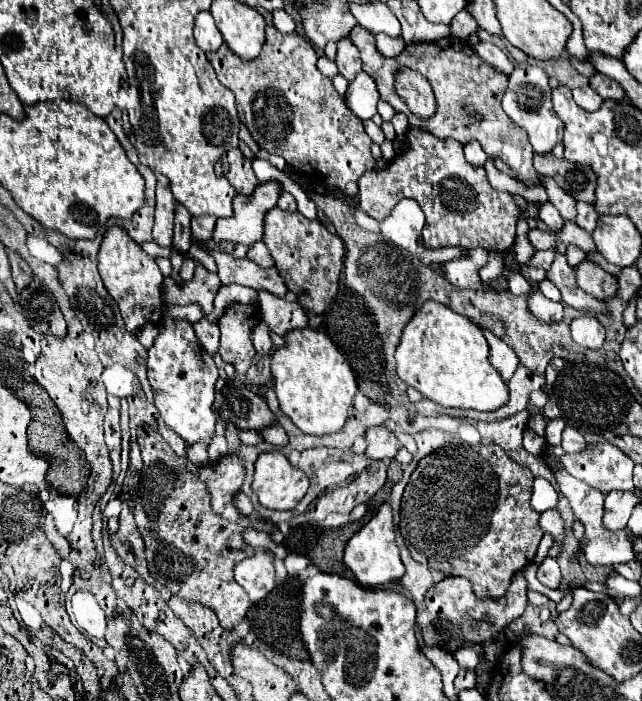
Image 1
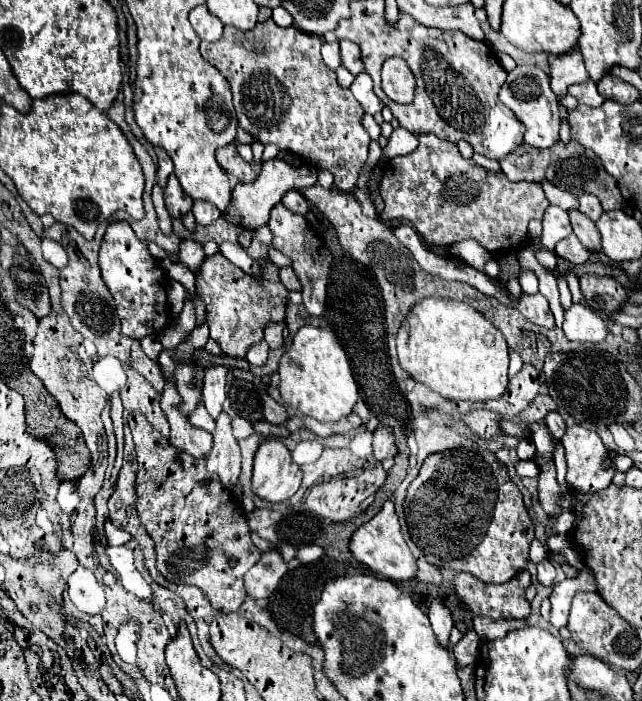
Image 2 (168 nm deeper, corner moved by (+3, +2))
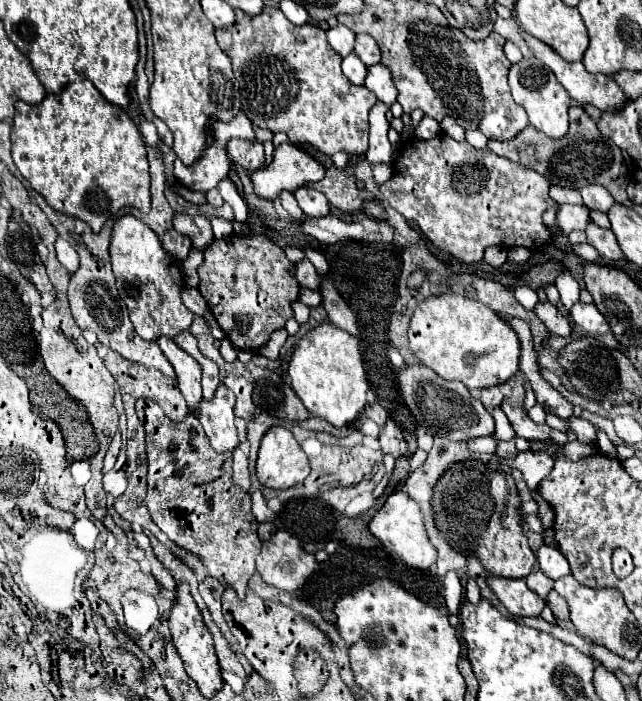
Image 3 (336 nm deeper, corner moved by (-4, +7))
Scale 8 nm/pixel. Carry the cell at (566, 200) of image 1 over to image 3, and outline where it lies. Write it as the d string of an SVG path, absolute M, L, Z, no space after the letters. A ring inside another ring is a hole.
M592 222L590 228L586 228L586 240L588 240L588 244L592 244L602 254L604 260L608 260L608 262L624 260L624 252L620 250L614 232L604 230Z

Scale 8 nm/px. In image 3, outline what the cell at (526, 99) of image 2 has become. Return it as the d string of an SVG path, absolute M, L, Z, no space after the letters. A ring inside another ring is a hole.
M522 58L518 64L512 64L508 72L508 84L512 90L514 102L524 106L530 124L534 124L538 130L542 130L550 138L562 138L568 132L568 108L570 108L570 96L566 96L566 90L556 80L554 72L546 68L536 58Z

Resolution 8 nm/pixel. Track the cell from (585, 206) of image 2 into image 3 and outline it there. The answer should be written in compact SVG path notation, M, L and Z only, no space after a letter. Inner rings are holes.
M588 184L580 190L584 204L590 210L600 210L600 212L608 212L610 206L614 204L614 198L610 196L610 192L598 184Z

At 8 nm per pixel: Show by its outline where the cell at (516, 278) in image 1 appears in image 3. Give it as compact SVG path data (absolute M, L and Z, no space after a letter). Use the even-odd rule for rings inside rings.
M520 286L514 290L514 294L522 302L522 306L528 310L534 310L534 306L538 304L538 294L530 286Z

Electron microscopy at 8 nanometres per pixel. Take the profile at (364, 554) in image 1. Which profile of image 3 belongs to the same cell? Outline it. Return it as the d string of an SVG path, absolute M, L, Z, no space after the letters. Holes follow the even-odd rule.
M404 492L390 494L386 498L384 506L370 520L368 528L382 542L384 548L388 548L390 552L396 552L404 560L404 564L408 564L412 568L426 570L426 568L430 568L430 564L436 562L436 548L432 546L428 534L426 534L422 510L418 504L414 504L414 500L408 494L404 494Z

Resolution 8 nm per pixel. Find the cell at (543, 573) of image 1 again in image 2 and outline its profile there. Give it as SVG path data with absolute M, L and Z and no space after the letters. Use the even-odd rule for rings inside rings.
M541 561L537 563L537 581L543 585L553 585L555 581L555 567L551 561Z

